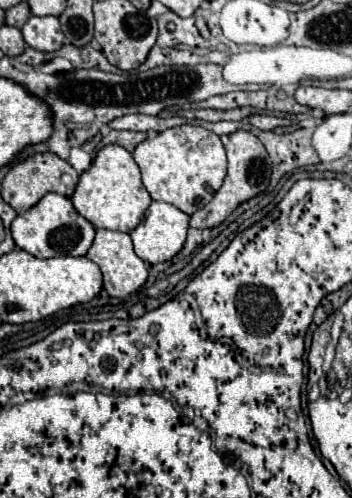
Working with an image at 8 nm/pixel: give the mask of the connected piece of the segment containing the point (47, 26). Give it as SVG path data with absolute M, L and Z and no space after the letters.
M30 17L22 27L24 41L38 51L58 51L64 45L58 17Z

